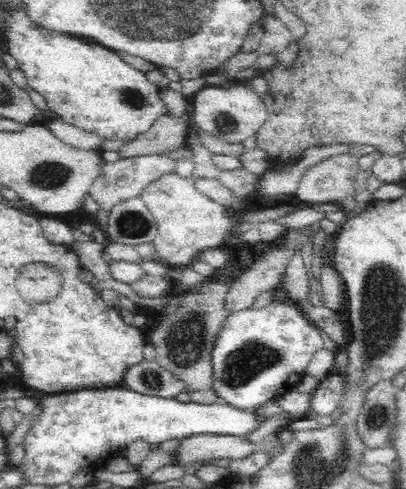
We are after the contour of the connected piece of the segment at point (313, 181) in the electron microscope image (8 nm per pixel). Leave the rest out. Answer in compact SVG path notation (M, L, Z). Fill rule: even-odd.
M348 153L328 156L306 169L294 195L309 205L319 202L340 202L348 194L355 196L354 179L358 173L357 160Z

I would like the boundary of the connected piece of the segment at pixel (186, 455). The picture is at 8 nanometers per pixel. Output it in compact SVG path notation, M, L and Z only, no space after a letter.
M226 434L195 435L182 440L176 457L186 463L206 462L210 459L229 458L242 460L262 448L260 443L254 444L246 437Z

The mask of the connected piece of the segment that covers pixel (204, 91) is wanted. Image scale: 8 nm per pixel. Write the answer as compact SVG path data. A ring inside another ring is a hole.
M249 84L230 86L230 88L206 85L192 96L192 101L194 127L228 142L242 142L258 133L268 118L263 96L256 93Z

